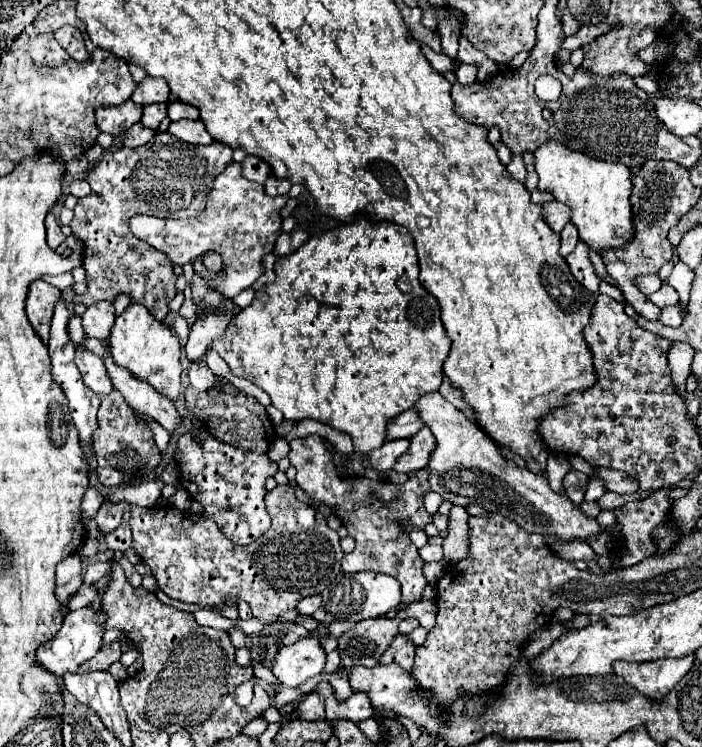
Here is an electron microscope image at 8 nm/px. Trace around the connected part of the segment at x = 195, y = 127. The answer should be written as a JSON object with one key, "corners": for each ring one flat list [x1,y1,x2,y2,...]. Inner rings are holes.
{"corners":[[177,120,169,124,169,130,175,138,189,142,189,144,211,144,213,138,205,130,205,124,201,120]]}

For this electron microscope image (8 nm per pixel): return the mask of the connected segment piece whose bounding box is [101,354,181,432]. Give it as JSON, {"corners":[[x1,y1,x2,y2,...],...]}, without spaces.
{"corners":[[111,354,103,356,103,366,107,368,109,380,115,384,115,388,121,392,125,402,139,414,147,414,155,418,161,426,165,426,169,432,179,424,181,416,177,414,173,402,159,392,155,392,147,382,137,380,131,376,131,372,123,366,119,366]]}

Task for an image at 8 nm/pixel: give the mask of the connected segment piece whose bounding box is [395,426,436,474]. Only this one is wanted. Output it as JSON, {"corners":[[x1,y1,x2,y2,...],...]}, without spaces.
{"corners":[[424,426,411,438,409,452,405,456,401,456,401,460,397,460,395,470,409,474,409,472,425,468,429,464,429,458,435,447,436,442,431,430,428,426]]}

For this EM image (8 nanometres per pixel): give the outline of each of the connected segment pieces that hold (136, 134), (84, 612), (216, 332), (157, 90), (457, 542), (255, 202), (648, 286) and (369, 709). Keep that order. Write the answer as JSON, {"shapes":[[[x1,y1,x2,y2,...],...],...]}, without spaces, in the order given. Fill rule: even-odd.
{"shapes":[[[137,122,137,124,133,124,133,126,125,132,123,146,127,146,127,148,137,148,137,146,147,144,153,136,155,136,155,130,151,130,151,128,143,126,141,122]],[[85,606,81,610,69,612,65,616,65,622,61,626,61,630,47,640,45,644,41,644,37,648,37,662,43,664,47,670,53,670,53,674,63,676,63,672,75,672,85,660,93,658,95,652,101,648,103,644,103,632,105,632,105,618,107,614,101,608,93,608,93,606]],[[213,314,213,316,205,316,205,320,195,320,195,324,191,326,189,340,185,344,185,354,189,362,199,362,211,348,211,342,219,338,221,332,225,332,229,322,231,322,229,314,225,316]],[[147,76,147,78,143,78,143,80,137,84,137,88,135,88,131,100,133,100,135,104,147,106,147,104,155,104,155,102,165,102,167,96,169,96,169,86,165,84,165,80]],[[453,506,449,516,449,536,443,540,445,564,453,564,469,556,469,518,471,514,465,506]],[[231,162,213,182,213,190,209,192,207,208,203,214,187,220,171,220,171,218,155,218,147,214,137,214,129,220,131,232,151,244,153,248,165,252,173,264,187,264,195,256,201,256,207,250,221,254,227,276,219,282,219,288,225,296,235,298,241,290,249,288,263,272,263,258,273,252,275,240,281,234,283,218,281,210,289,196,269,196,265,188,257,182,247,180,241,174,241,164]],[[649,274,649,276,641,276,641,280,637,280,637,286,641,288,641,292,645,294,653,294,661,288,661,278,657,274]],[[353,694,347,700,339,702,339,700,327,700,327,708,325,708,327,720,335,722,335,720,351,720,355,724,367,720,373,716,373,706,369,704,367,696,361,694]]]}

